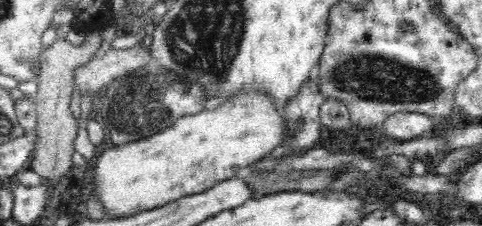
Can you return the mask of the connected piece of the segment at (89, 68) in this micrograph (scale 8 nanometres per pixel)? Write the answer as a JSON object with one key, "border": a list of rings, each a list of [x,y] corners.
{"border":[[[108,27],[102,29],[102,43],[96,50],[94,57],[86,64],[81,65],[75,69],[75,84],[78,86],[80,94],[90,92],[93,95],[98,95],[101,90],[105,90],[110,87],[114,79],[118,77],[124,78],[131,72],[144,67],[146,64],[152,61],[150,43],[144,41],[129,49],[114,49],[110,46],[114,40],[115,28]]]}

